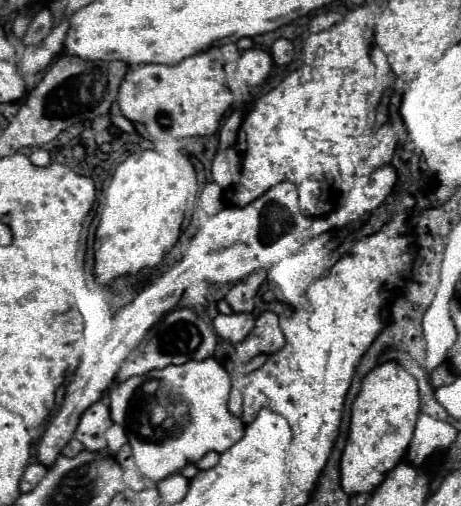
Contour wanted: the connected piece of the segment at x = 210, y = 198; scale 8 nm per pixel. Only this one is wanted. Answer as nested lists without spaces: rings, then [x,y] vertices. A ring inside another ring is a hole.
[[[210,182],[204,186],[200,198],[198,198],[198,206],[206,212],[206,214],[216,214],[226,206],[226,198],[224,198],[224,188],[218,186],[216,182]]]

